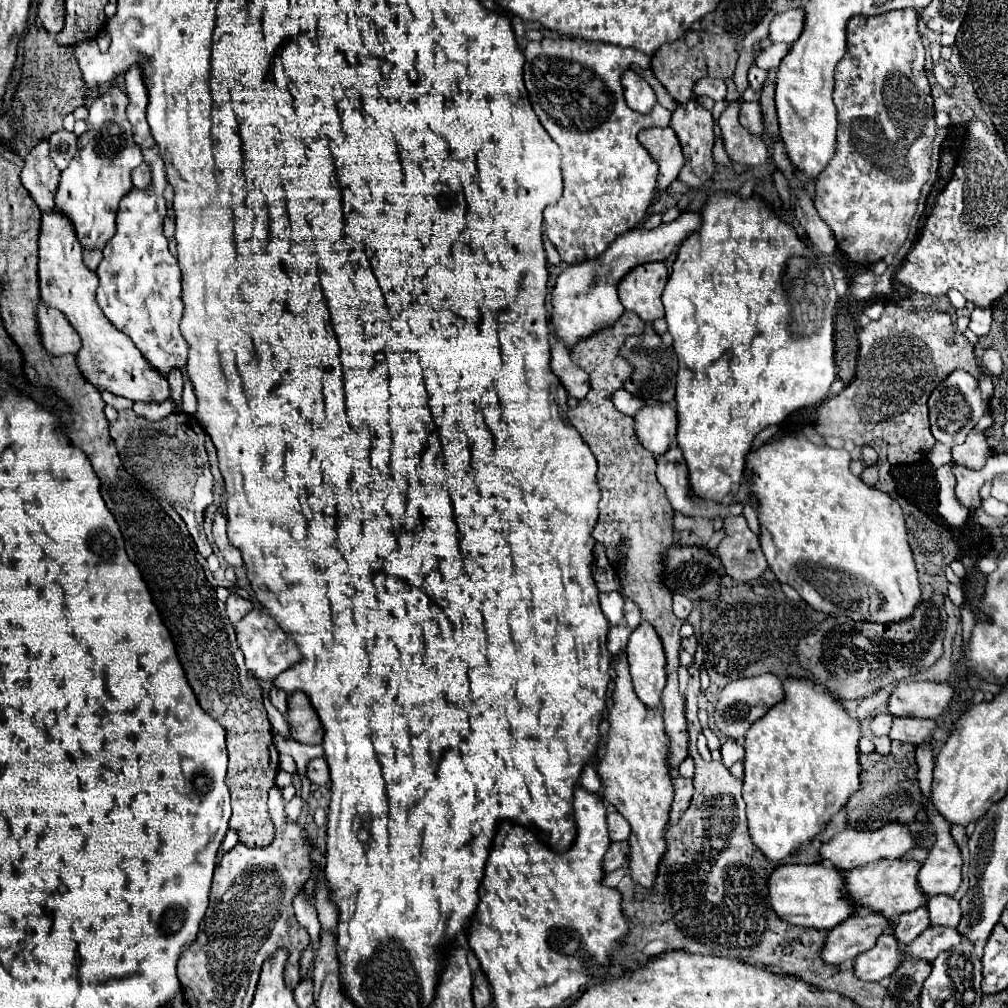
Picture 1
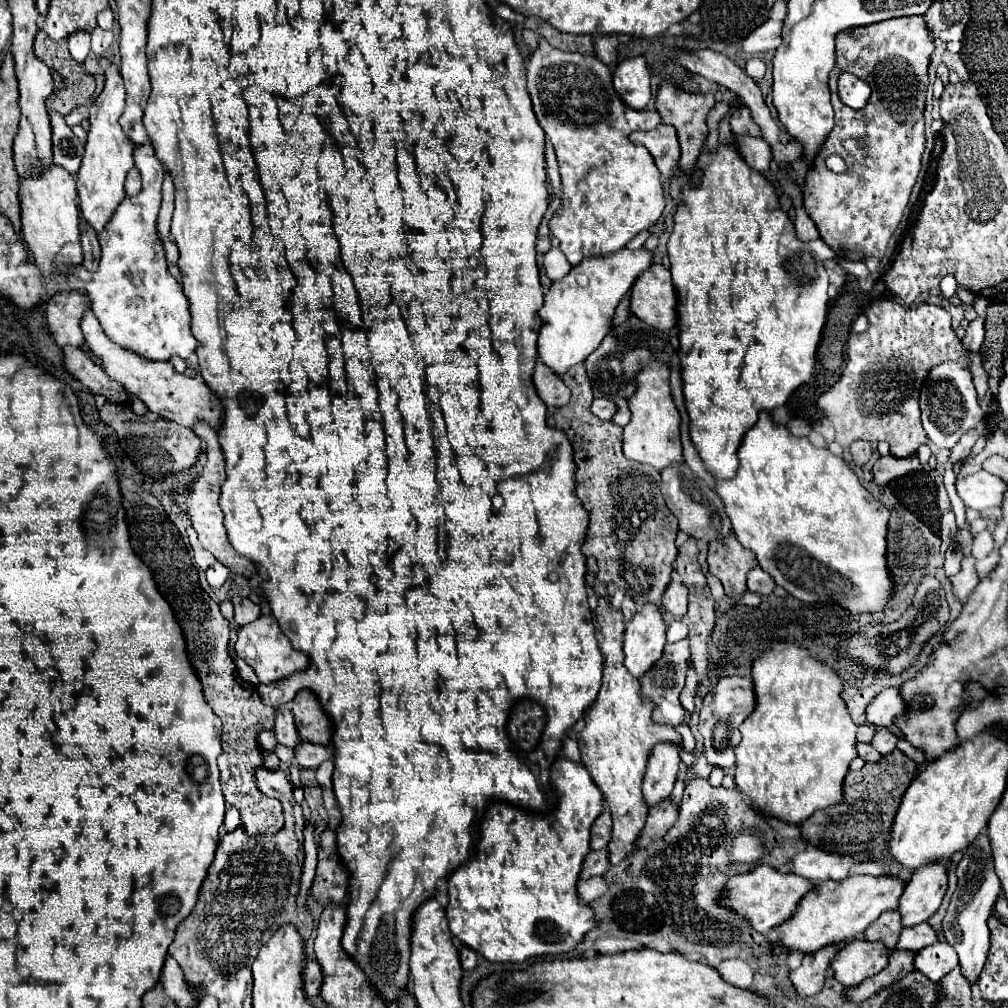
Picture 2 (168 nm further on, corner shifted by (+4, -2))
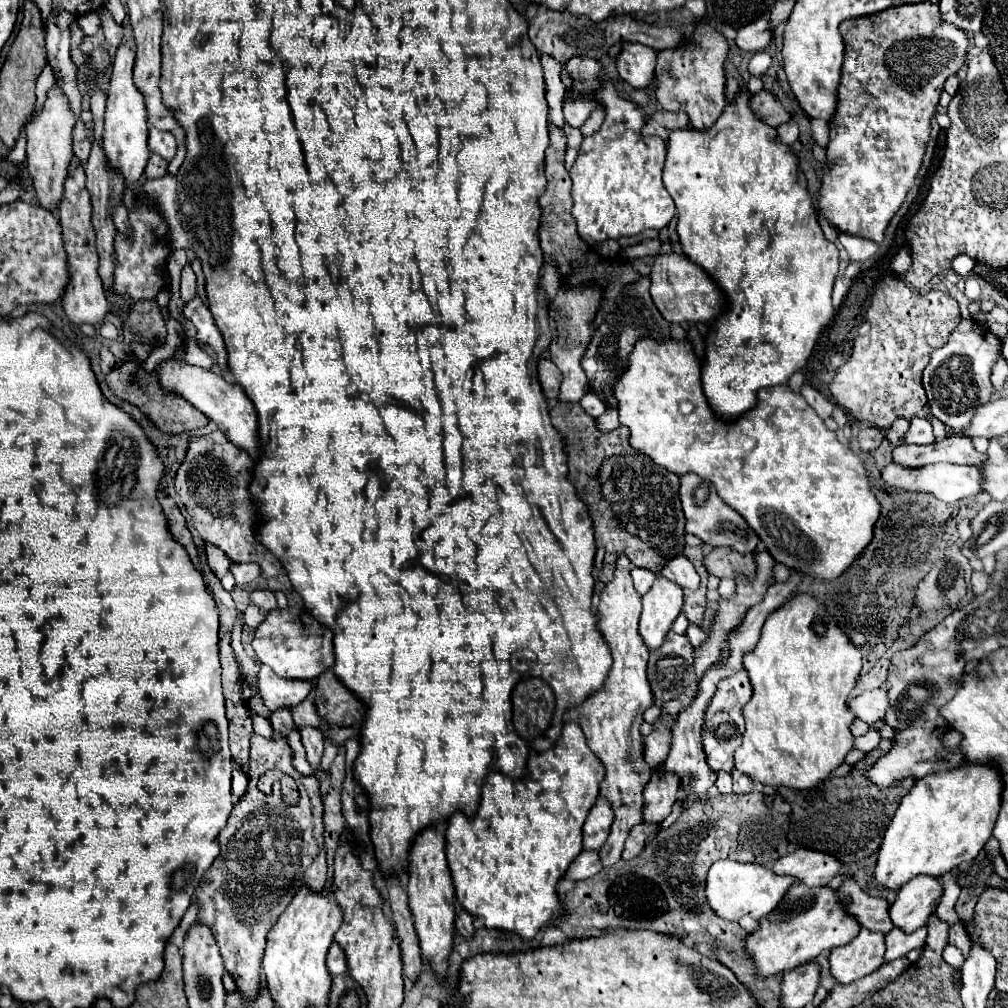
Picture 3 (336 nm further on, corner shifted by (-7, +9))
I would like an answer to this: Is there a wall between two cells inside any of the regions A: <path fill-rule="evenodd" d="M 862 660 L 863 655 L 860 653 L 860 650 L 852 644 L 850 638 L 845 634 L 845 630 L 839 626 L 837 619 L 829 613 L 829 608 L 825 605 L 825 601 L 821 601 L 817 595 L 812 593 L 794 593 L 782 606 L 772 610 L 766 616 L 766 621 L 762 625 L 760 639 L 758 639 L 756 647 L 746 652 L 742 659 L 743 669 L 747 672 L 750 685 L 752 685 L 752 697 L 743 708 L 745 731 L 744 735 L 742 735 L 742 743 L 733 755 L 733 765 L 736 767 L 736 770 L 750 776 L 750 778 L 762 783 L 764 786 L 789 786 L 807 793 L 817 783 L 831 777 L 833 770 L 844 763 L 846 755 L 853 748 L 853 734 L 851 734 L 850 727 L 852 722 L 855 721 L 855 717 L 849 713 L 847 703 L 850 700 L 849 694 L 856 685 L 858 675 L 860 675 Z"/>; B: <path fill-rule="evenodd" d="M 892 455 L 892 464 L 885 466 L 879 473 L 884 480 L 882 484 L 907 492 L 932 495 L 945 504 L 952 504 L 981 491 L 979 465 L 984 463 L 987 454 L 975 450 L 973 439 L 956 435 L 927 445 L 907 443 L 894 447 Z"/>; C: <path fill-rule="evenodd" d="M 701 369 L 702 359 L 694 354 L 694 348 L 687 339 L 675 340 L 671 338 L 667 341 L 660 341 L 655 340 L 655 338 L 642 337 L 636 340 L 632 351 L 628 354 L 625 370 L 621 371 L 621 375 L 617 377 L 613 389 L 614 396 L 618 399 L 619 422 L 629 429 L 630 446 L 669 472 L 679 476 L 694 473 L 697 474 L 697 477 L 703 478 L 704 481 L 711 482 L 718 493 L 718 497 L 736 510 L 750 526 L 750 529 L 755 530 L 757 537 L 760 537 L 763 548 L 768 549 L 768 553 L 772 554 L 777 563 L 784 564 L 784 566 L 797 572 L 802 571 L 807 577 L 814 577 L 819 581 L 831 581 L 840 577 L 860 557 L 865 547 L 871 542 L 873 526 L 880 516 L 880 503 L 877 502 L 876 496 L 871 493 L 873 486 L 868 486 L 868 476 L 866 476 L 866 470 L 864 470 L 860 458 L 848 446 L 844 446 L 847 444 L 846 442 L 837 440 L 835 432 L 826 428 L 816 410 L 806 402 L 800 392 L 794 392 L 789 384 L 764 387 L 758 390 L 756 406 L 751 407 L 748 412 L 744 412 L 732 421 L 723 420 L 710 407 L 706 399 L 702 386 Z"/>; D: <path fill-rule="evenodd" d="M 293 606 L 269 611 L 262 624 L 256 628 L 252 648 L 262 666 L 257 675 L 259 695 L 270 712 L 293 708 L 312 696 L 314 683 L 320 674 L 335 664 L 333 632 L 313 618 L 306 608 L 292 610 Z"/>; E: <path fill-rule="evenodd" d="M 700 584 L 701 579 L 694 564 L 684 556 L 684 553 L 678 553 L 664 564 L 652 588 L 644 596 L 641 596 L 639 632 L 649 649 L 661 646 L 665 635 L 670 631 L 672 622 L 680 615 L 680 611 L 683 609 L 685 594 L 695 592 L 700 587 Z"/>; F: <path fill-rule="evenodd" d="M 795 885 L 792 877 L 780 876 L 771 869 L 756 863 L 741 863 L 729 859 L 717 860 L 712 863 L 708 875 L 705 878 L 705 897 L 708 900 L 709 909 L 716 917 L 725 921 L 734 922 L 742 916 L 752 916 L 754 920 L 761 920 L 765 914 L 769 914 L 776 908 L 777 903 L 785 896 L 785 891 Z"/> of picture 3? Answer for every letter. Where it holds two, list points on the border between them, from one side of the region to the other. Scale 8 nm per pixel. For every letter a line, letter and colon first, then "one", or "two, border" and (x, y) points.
A: one
B: two, border (893, 462), (913, 468), (937, 462), (978, 465)
C: one
D: two, border (262, 664), (265, 663), (282, 677), (307, 680), (313, 684)
E: two, border (660, 575), (674, 581), (684, 594)
F: one

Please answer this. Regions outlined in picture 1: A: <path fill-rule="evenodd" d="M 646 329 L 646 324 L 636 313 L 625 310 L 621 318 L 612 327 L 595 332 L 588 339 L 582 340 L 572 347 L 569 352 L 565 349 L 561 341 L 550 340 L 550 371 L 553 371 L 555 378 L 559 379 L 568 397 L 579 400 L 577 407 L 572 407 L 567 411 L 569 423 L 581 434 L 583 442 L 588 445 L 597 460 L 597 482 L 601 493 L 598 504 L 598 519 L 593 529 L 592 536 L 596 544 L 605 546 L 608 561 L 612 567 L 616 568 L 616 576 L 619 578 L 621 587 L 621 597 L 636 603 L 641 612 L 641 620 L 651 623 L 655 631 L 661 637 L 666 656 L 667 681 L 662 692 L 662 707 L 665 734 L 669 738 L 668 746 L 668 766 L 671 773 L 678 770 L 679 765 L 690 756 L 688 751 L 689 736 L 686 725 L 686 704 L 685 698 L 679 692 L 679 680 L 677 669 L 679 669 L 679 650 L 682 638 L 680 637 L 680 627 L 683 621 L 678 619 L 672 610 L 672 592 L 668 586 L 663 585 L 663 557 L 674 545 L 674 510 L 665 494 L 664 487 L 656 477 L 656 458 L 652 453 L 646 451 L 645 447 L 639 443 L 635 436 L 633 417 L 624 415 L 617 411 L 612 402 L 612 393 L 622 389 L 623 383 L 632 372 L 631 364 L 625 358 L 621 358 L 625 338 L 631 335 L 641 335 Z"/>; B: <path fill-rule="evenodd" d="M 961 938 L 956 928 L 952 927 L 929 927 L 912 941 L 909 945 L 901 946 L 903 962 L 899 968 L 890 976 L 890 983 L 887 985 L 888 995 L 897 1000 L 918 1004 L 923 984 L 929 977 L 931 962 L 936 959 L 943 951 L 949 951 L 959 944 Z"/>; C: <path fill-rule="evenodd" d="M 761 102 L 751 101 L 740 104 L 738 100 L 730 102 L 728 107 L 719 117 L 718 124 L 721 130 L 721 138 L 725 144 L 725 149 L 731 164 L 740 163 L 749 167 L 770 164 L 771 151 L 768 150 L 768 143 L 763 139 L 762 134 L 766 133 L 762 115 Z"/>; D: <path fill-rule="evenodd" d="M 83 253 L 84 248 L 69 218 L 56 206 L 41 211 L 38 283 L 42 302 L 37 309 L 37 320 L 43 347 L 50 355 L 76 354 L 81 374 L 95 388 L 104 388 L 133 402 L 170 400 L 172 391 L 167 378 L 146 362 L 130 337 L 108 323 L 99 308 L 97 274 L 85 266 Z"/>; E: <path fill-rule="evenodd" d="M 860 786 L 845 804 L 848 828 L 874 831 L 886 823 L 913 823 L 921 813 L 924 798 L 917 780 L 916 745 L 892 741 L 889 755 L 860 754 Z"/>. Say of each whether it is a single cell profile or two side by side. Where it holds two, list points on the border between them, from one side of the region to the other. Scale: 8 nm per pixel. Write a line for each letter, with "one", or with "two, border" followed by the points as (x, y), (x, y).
A: two, border (570, 351), (571, 360), (588, 376), (589, 390), (579, 400)
B: two, border (903, 957), (924, 959), (930, 962)
C: two, border (740, 104), (737, 115), (738, 122), (750, 132), (761, 136)
D: two, border (42, 302), (44, 301), (49, 306), (59, 309), (80, 336), (81, 345), (76, 353)
E: one

